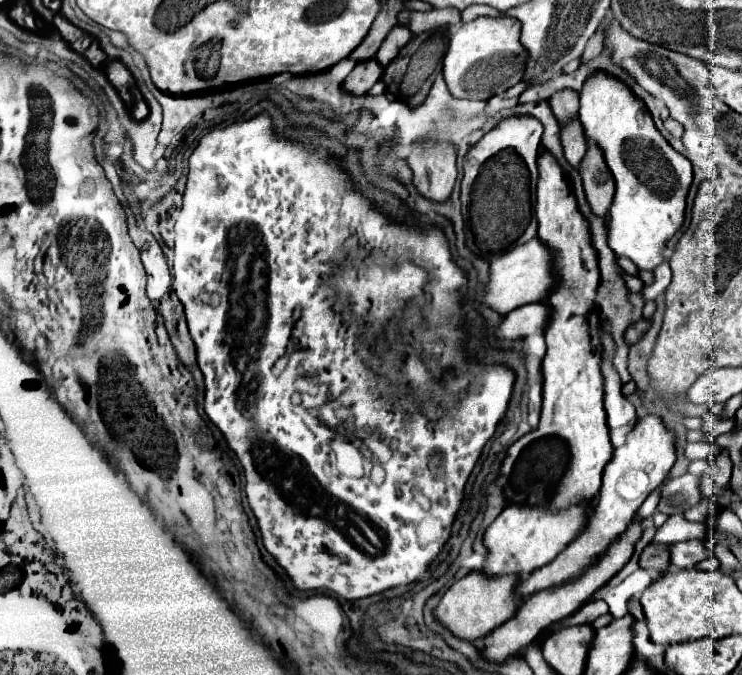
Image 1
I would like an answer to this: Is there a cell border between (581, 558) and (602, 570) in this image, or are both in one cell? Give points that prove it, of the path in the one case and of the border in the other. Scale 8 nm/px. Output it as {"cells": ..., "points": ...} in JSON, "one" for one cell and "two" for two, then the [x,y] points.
{"cells":"two","points":[[538,591],[572,581],[577,575],[583,573],[585,569],[594,565],[594,562],[619,535],[623,534],[623,531],[625,531],[630,523]]}

